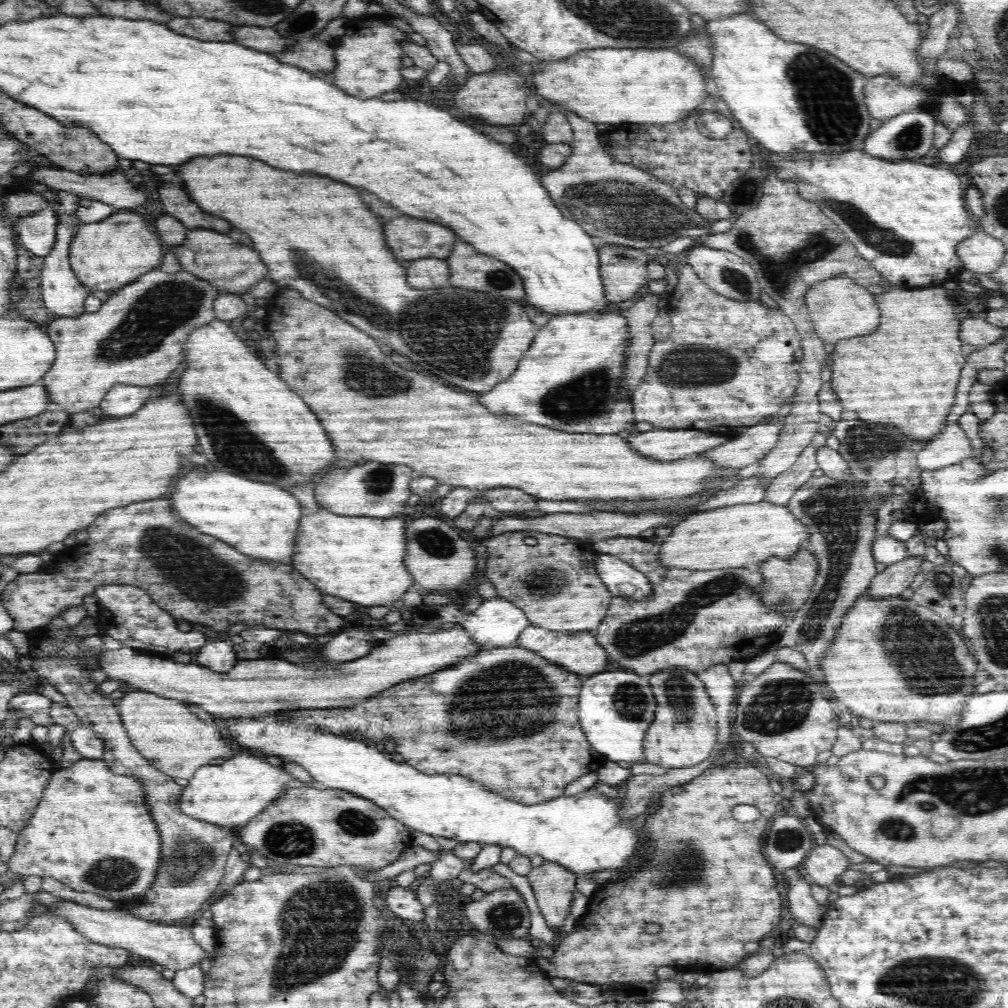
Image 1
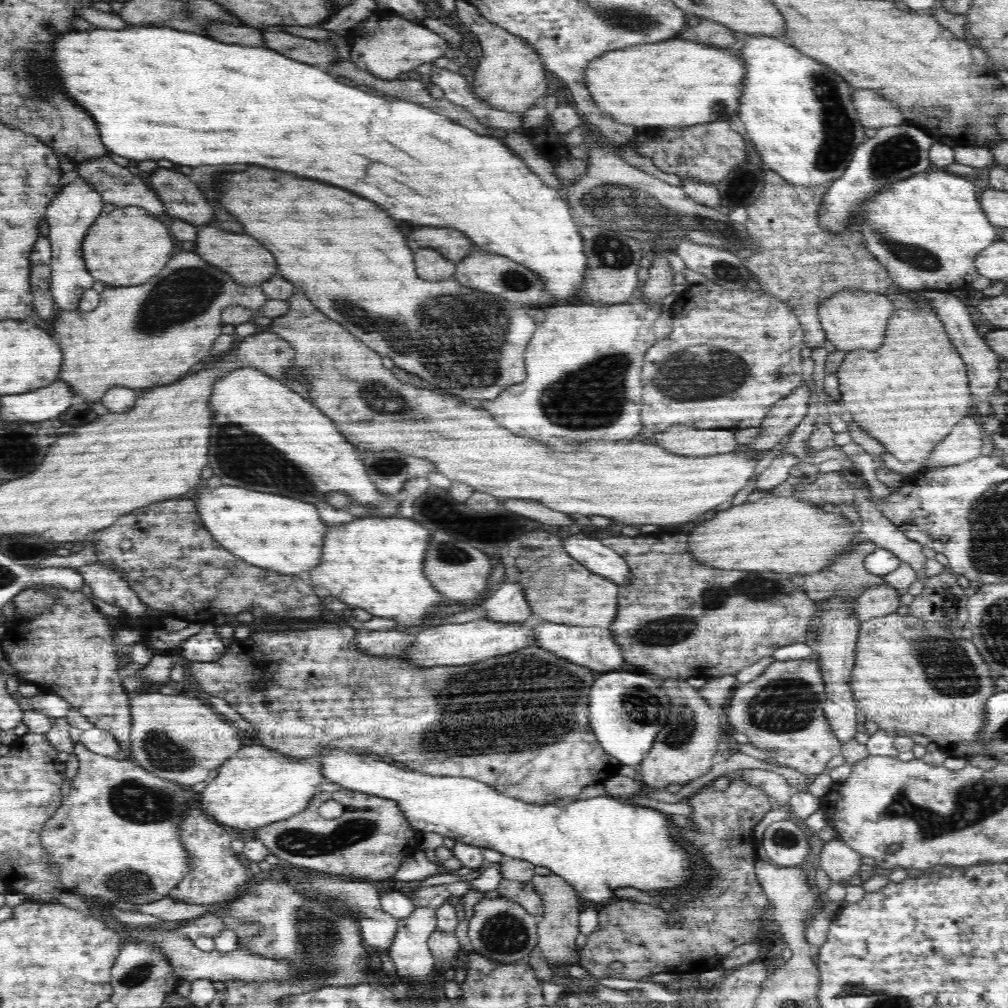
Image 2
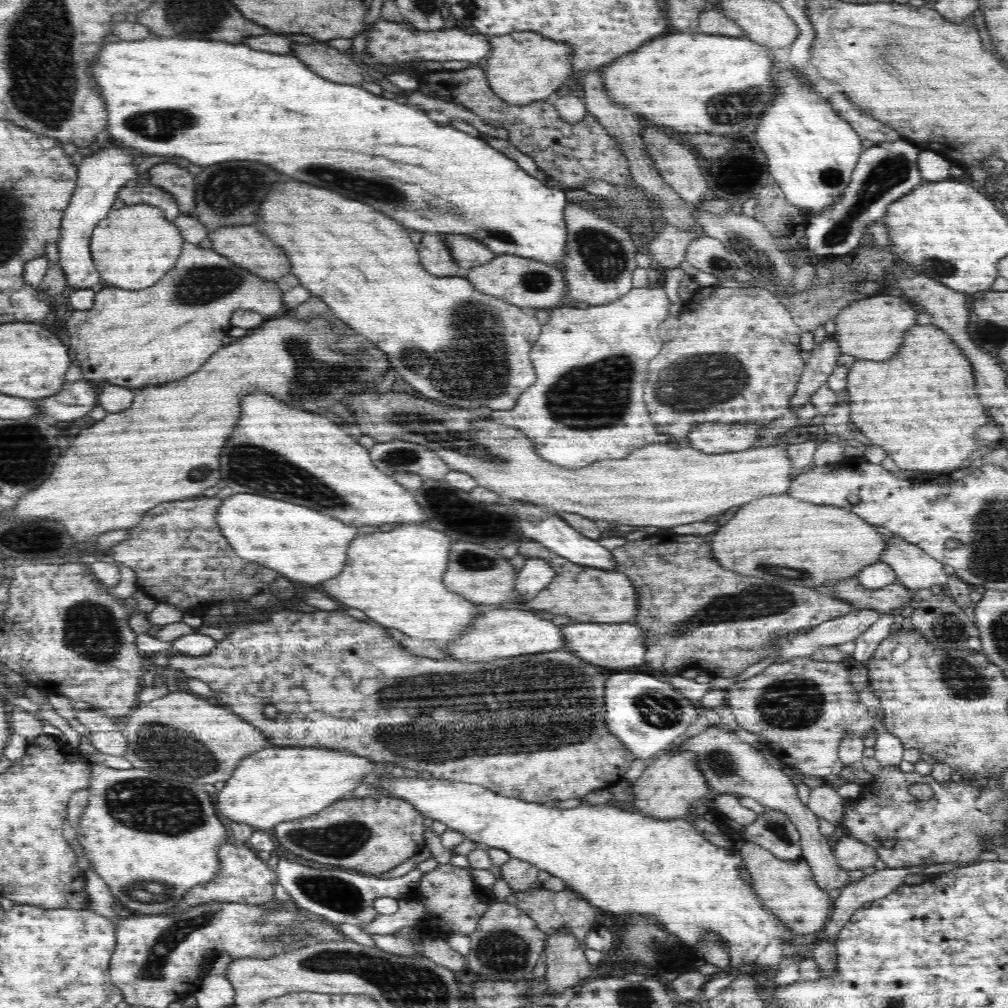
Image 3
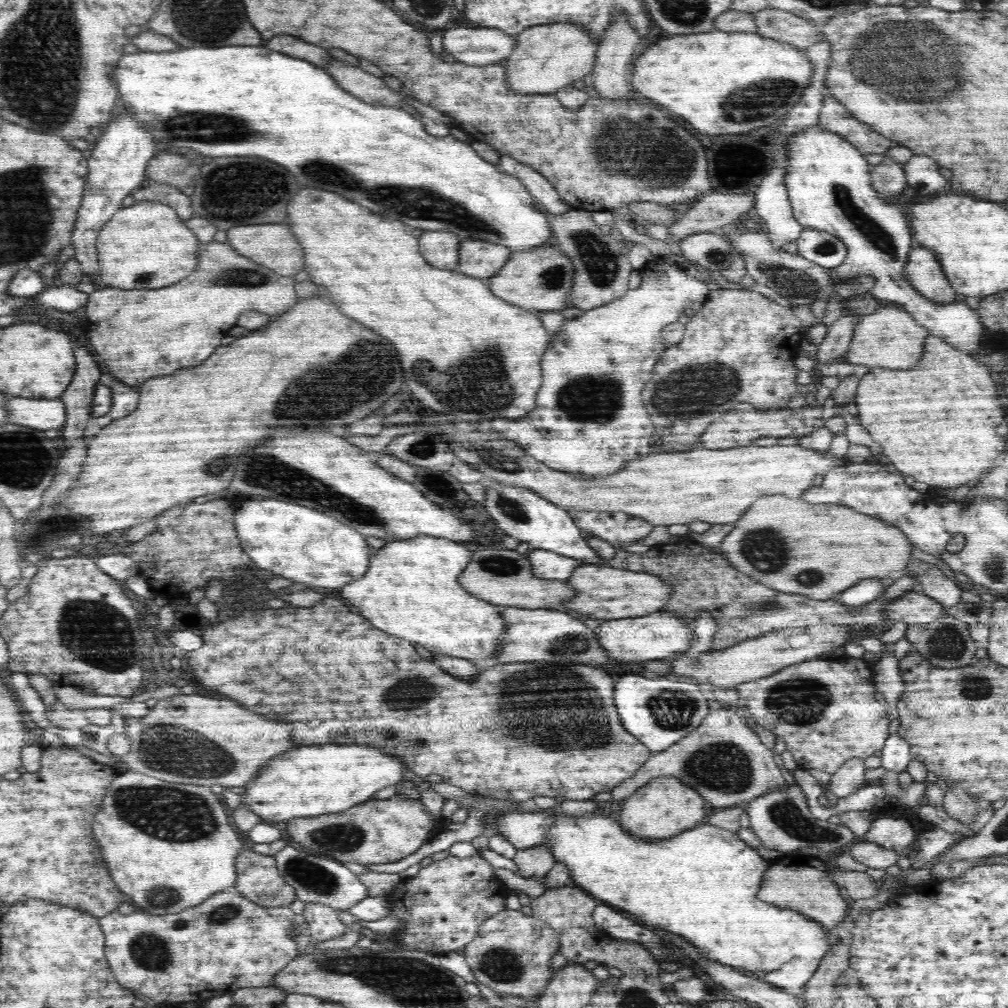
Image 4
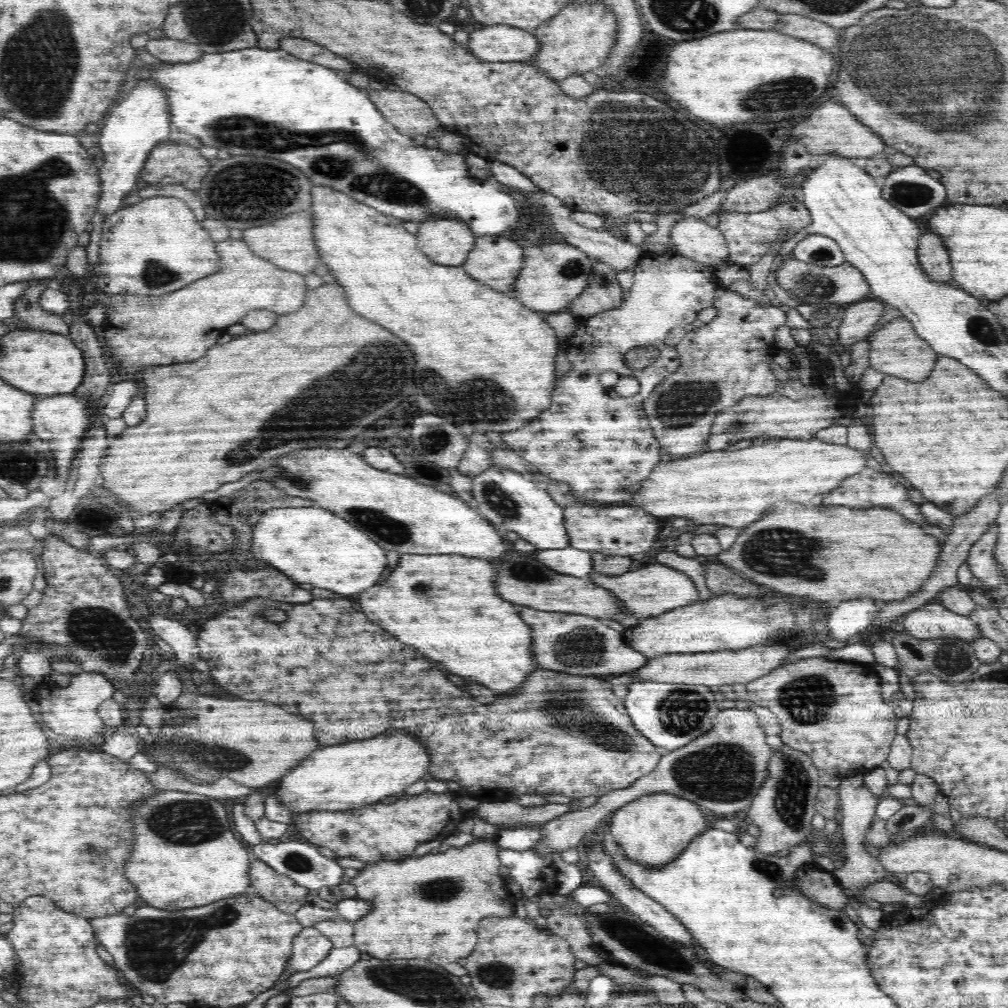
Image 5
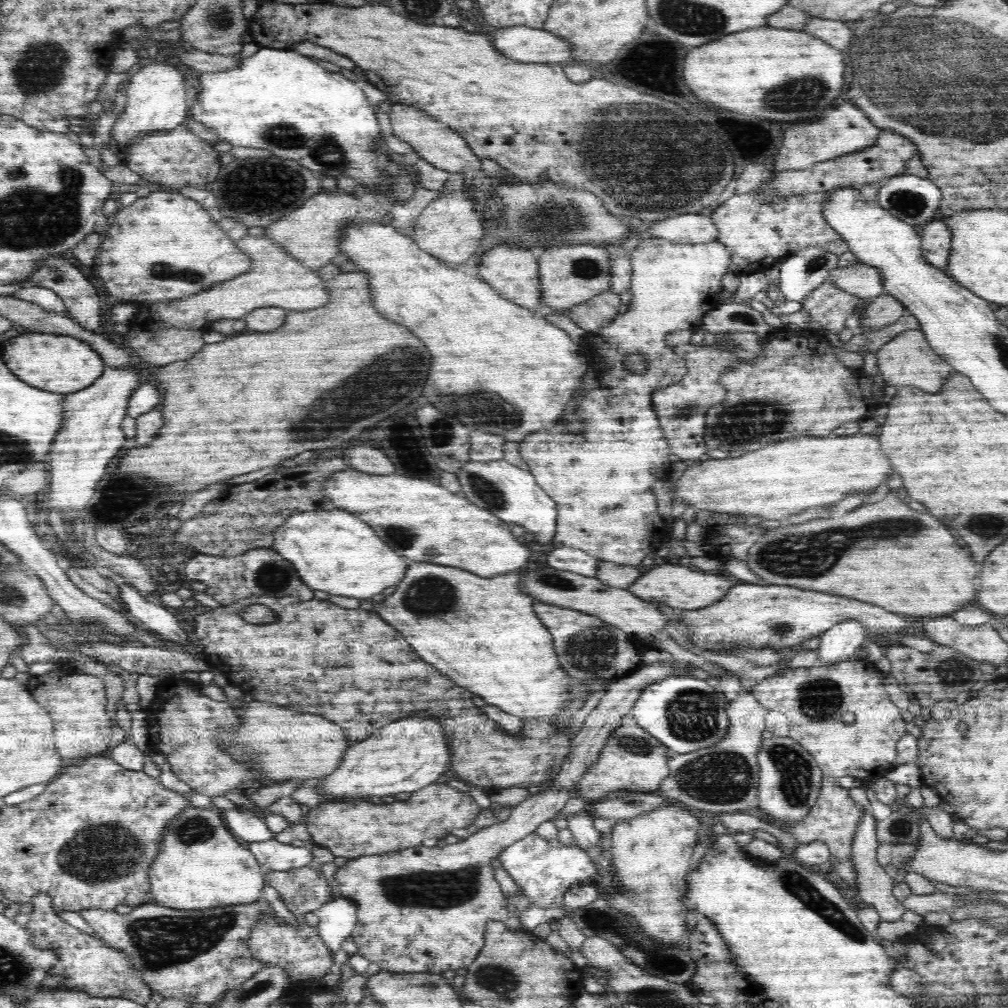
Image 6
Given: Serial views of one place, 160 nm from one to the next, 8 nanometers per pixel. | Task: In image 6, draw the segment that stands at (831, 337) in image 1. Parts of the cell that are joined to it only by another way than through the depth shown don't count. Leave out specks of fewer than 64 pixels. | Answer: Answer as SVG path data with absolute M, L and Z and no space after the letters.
M920 329L902 332L884 344L877 352L877 360L887 386L916 386L924 392L940 392L942 384L946 384L946 378L955 372L950 364L932 350Z

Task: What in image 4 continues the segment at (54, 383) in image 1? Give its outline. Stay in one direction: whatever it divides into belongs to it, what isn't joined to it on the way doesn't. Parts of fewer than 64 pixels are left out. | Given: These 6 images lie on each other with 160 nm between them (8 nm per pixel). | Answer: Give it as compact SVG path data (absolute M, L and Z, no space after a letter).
M217 241L200 243L198 246L198 266L194 268L194 272L190 276L186 276L184 280L178 281L178 284L172 284L168 288L160 288L160 290L118 290L116 287L103 287L95 290L89 294L88 302L85 304L86 310L86 322L90 322L86 328L88 328L88 340L90 340L91 349L94 348L94 354L98 355L98 362L106 364L104 368L110 372L116 380L120 380L127 386L134 386L134 384L142 384L146 382L148 378L152 376L164 376L164 374L172 374L176 372L178 368L188 368L188 366L194 366L194 364L200 364L204 360L208 360L208 356L222 344L222 338L230 332L231 328L237 325L239 317L246 311L258 311L264 315L270 315L272 318L282 315L287 310L290 310L298 301L298 295L296 295L294 277L285 277L278 275L277 272L266 268L266 266L252 262L252 260L238 254L234 251L234 248L230 246L230 243L220 243Z

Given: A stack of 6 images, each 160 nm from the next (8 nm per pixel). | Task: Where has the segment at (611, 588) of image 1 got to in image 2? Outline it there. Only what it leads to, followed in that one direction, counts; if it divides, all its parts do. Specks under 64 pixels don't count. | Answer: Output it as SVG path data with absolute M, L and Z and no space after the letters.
M581 533L570 534L561 537L561 544L563 544L564 552L567 552L574 560L618 586L631 580L628 563L600 539Z

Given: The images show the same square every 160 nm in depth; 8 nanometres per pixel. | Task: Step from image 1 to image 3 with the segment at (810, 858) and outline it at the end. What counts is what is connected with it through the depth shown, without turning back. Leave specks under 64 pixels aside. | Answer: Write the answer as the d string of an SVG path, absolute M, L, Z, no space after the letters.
M843 837L833 848L837 864L844 870L855 871L875 866L879 859L874 848L864 845L856 838Z

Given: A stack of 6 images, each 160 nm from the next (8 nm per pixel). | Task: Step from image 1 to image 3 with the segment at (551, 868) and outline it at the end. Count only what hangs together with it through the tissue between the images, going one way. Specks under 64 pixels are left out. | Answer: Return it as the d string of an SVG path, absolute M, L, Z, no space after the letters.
M567 928L562 929L547 939L544 948L547 957L544 977L548 984L547 992L555 996L566 988L581 985L582 980L590 980L594 975L578 939Z

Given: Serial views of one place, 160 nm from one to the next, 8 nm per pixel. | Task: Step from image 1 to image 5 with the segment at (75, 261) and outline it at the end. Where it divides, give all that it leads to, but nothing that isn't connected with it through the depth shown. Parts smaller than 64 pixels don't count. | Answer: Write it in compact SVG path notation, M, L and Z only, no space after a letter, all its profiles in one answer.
M154 196L140 200L134 206L118 209L105 217L99 244L99 263L94 266L98 286L106 294L138 294L138 296L164 296L188 286L190 282L210 276L222 268L222 259L216 251L215 241L196 220L186 202L168 196Z

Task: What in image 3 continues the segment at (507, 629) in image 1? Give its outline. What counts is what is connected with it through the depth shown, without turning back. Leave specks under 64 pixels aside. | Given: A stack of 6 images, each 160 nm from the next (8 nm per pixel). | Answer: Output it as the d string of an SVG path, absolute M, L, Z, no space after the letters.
M527 558L518 572L514 591L519 595L521 602L535 598L548 583L554 580L554 568L550 563L540 558Z

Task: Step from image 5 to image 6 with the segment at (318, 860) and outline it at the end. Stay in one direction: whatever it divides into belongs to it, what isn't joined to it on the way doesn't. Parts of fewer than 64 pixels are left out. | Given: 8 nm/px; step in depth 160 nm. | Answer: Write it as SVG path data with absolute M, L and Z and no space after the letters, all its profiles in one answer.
M274 840L252 842L248 848L264 871L288 871L296 868L321 868L314 863L314 856L309 847L298 848L292 844L281 844Z

